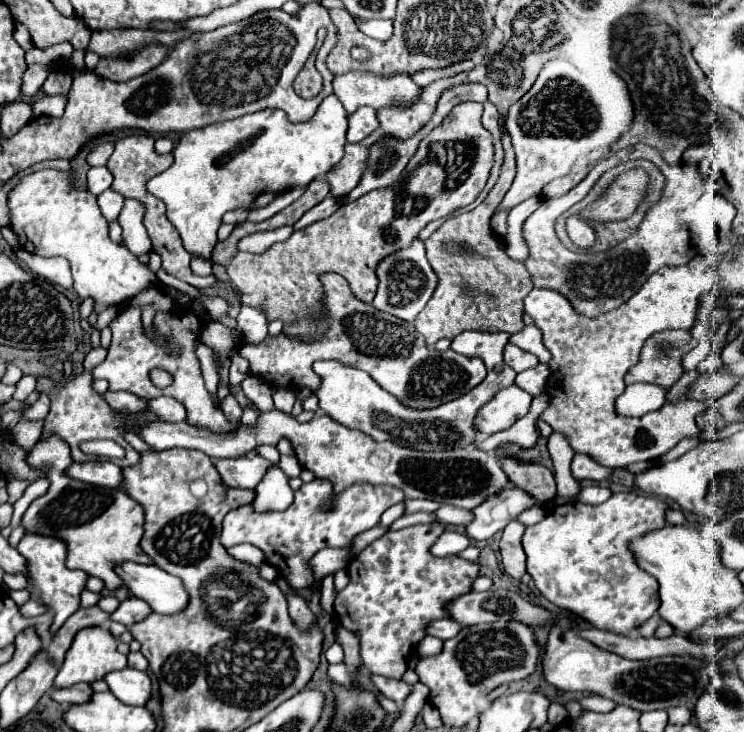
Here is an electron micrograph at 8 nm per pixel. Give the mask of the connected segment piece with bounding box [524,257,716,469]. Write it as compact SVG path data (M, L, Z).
M696 257L686 265L680 267L662 267L652 277L646 279L644 287L632 299L622 303L616 311L608 311L598 317L580 315L572 303L552 289L532 289L524 299L524 311L534 319L534 325L542 331L542 341L550 349L552 359L548 361L550 379L546 391L550 395L548 407L540 413L540 421L546 421L554 431L566 435L570 447L578 453L586 453L594 457L598 463L606 467L628 467L638 461L656 461L666 451L670 451L680 439L694 437L700 433L696 425L696 415L705 411L712 404L706 401L685 400L678 403L666 403L662 409L654 411L654 415L644 417L622 417L616 415L616 397L624 391L624 375L630 367L638 363L640 349L644 347L646 339L658 331L666 329L690 329L696 321L698 311L698 297L710 291L716 283L714 265L704 257Z

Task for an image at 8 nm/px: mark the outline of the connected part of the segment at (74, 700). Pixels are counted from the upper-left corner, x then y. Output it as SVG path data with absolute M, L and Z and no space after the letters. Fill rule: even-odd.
M78 683L74 687L66 687L66 689L54 689L52 691L52 699L56 699L62 707L68 705L82 705L88 699L92 699L94 691L88 683Z

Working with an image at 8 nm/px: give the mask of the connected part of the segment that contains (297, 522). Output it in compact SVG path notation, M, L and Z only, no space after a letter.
M314 479L310 483L302 483L298 491L294 491L296 499L284 511L252 511L252 505L242 505L232 509L224 517L222 529L222 545L238 545L250 543L262 549L266 563L278 569L278 573L286 579L292 591L300 591L312 585L312 569L310 559L316 551L324 547L346 547L352 543L356 535L368 531L380 523L380 515L394 503L402 501L402 491L396 487L372 487L370 483L354 483L346 487L334 501L334 509L324 511L322 507L332 497L332 483L326 479Z

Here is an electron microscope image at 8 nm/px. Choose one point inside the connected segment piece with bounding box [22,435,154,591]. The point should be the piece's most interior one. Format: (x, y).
(102, 527)

